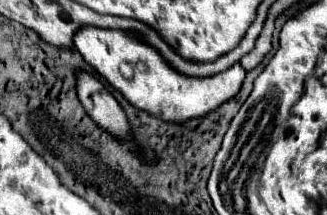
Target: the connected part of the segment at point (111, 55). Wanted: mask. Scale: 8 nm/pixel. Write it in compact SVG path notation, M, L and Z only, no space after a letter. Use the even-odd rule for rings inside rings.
M81 28L75 34L75 48L83 56L83 60L93 66L101 78L105 78L117 92L123 94L123 98L133 104L135 108L149 112L155 118L163 118L163 122L183 124L191 118L203 118L207 112L213 112L219 108L219 104L227 102L231 96L235 96L243 84L245 72L241 64L231 66L223 74L207 76L207 78L189 78L179 72L175 72L157 50L135 38L135 34L119 32L119 30L105 30L105 28ZM127 62L133 66L133 76L125 78L121 74L121 64Z

